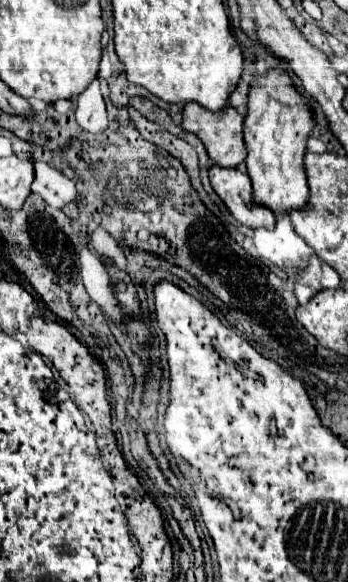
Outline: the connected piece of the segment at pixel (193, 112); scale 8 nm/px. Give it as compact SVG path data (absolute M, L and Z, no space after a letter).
M188 102L184 108L184 118L182 118L182 128L188 132L194 132L206 146L208 156L214 160L214 164L224 166L224 168L236 168L240 162L246 160L246 144L244 144L244 134L242 134L242 124L244 116L236 112L234 106L224 106L218 112L206 110L198 102Z

